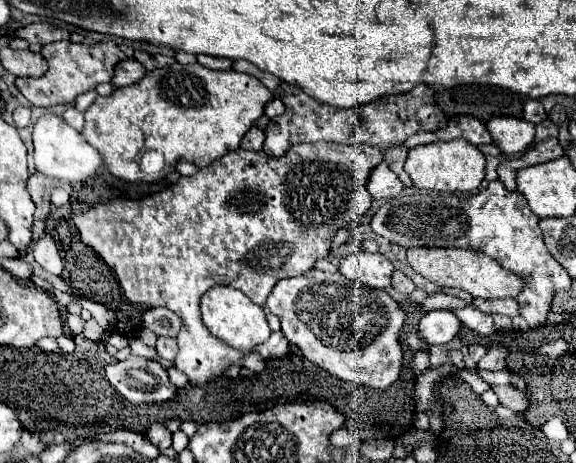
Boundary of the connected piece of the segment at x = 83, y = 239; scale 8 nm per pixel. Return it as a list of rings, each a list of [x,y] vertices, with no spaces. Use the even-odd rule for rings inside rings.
[[[298,144],[292,146],[282,158],[270,158],[262,150],[250,152],[238,148],[204,170],[198,170],[192,176],[182,176],[162,192],[140,200],[116,198],[112,202],[98,203],[84,212],[82,220],[71,216],[72,222],[68,222],[64,242],[66,246],[60,246],[60,256],[66,264],[64,280],[74,292],[80,292],[80,296],[98,302],[100,254],[116,272],[118,282],[130,302],[150,308],[166,306],[182,318],[182,330],[176,338],[180,352],[176,354],[174,364],[188,376],[192,384],[206,384],[208,380],[222,376],[226,366],[240,364],[244,354],[214,338],[206,330],[200,320],[202,294],[212,286],[226,284],[242,290],[252,302],[263,306],[268,292],[278,280],[308,272],[316,260],[330,252],[332,236],[368,212],[372,198],[366,190],[366,182],[372,168],[376,168],[382,160],[382,152],[368,144]]]

